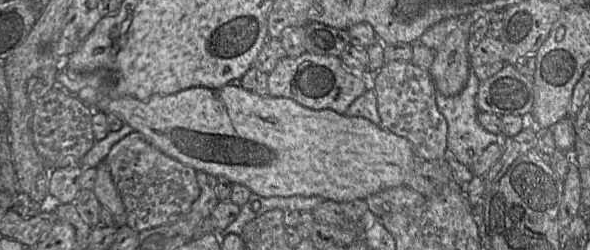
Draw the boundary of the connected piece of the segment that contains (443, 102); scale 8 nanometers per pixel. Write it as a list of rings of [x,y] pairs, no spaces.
[[[470,67],[467,84],[459,94],[445,96],[436,90],[437,107],[448,124],[447,149],[469,169],[473,163],[474,156],[480,156],[490,144],[496,143],[504,137],[487,131],[478,122],[477,116],[480,111],[477,108],[476,96],[479,84],[480,80]]]

